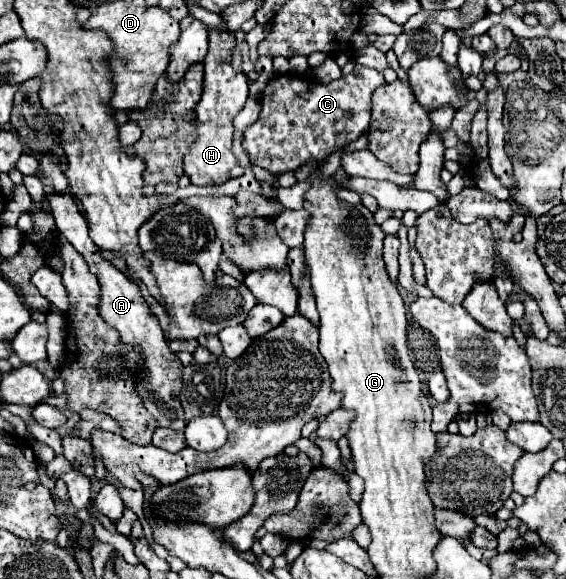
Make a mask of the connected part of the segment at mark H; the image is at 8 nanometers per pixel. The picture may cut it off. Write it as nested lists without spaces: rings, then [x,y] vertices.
[[[222,26],[220,30],[210,30],[210,50],[204,58],[204,94],[198,102],[198,118],[196,118],[196,140],[188,146],[188,154],[184,156],[184,174],[196,186],[214,186],[224,184],[232,176],[242,176],[244,168],[240,166],[238,158],[232,152],[234,142],[234,116],[244,108],[248,100],[248,78],[242,72],[232,68],[232,48],[236,38],[232,32],[226,32]]]

